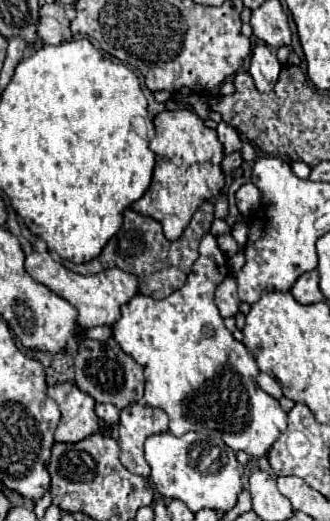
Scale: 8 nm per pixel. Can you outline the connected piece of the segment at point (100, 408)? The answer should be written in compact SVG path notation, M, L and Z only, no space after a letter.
M97 404L95 412L107 426L115 426L119 422L119 408L115 408L113 404Z

